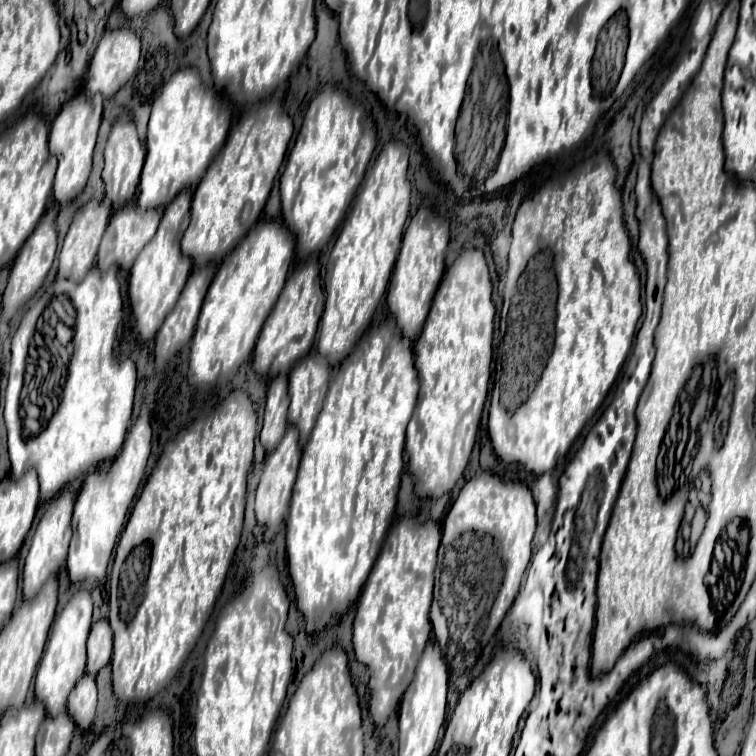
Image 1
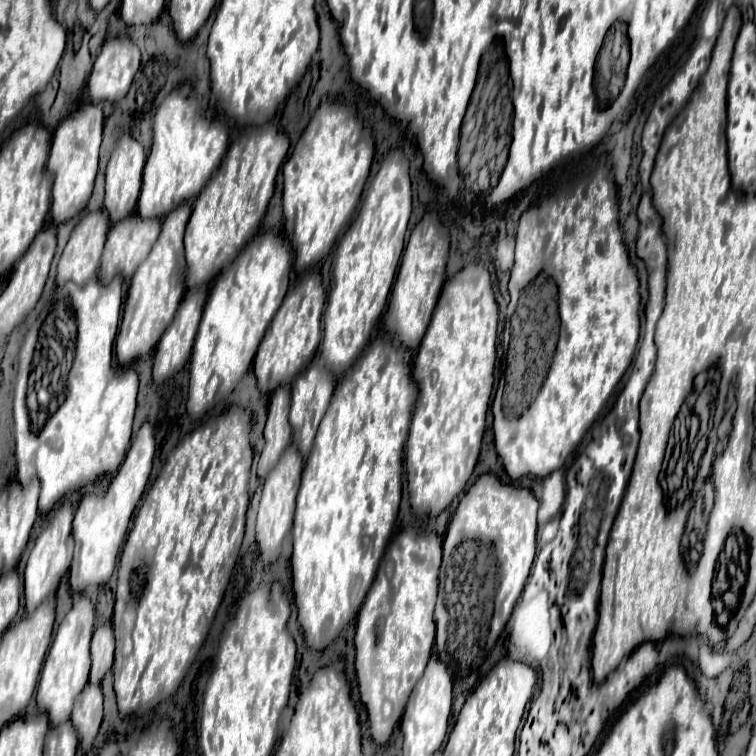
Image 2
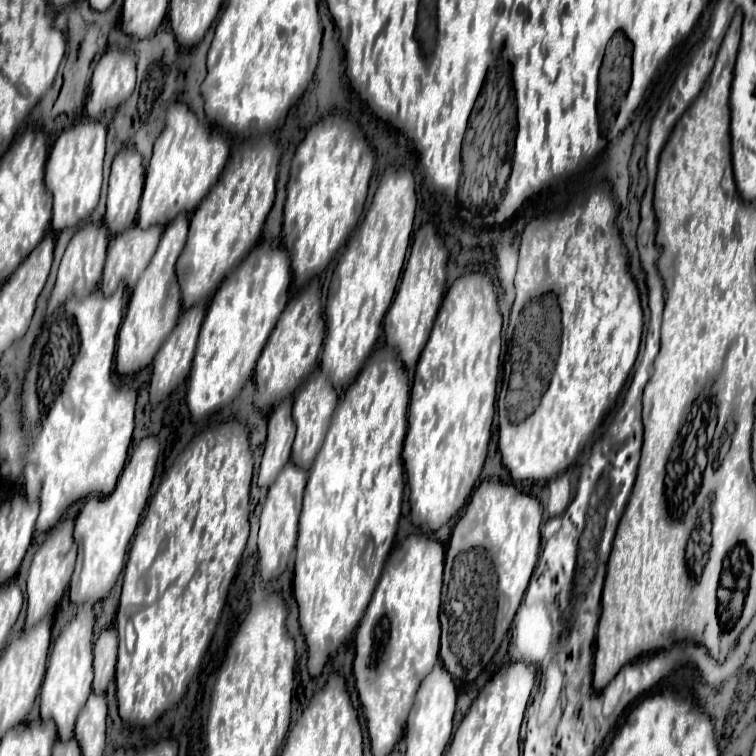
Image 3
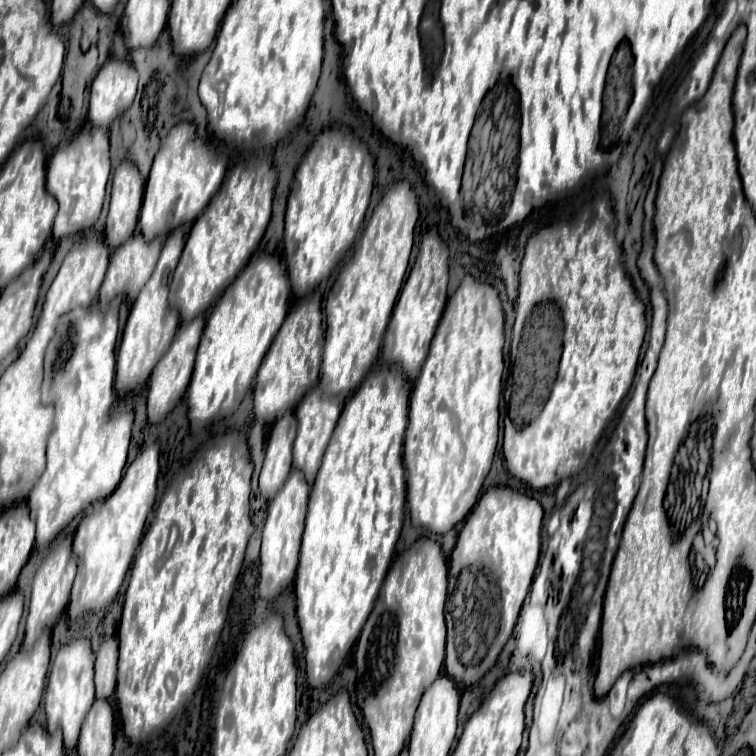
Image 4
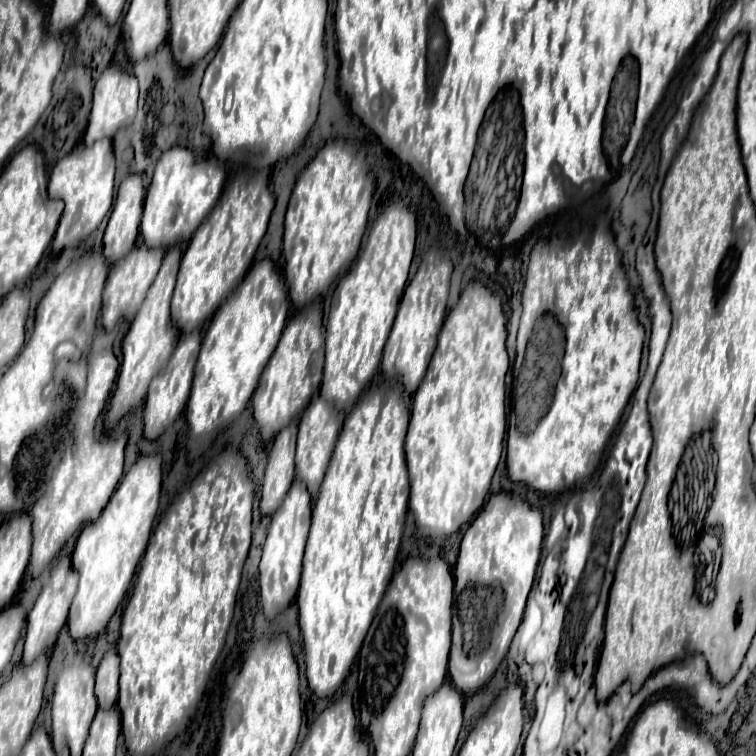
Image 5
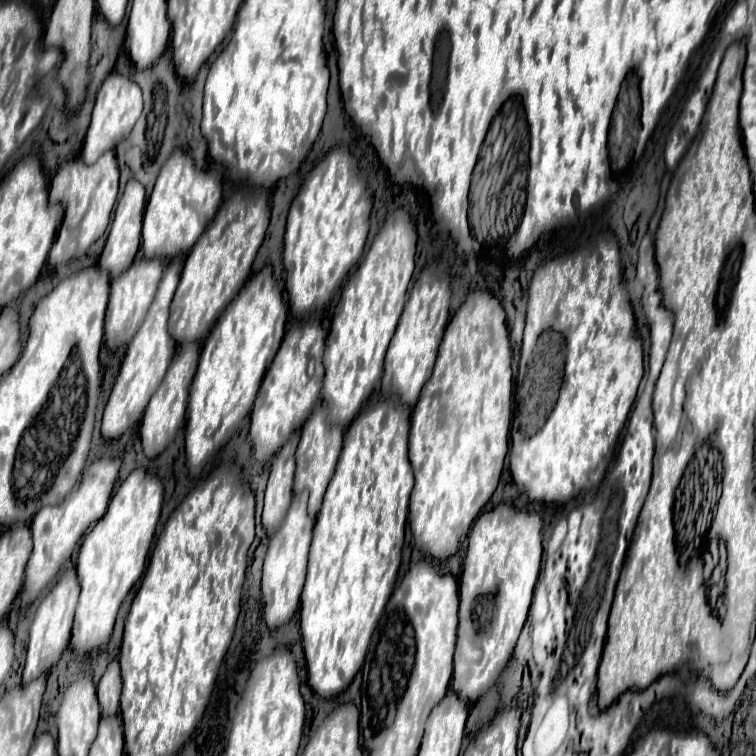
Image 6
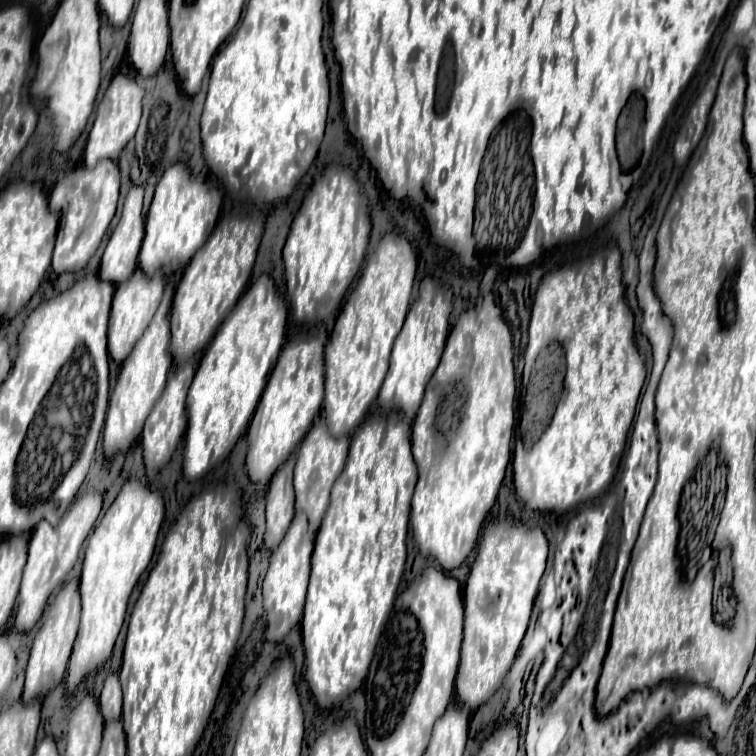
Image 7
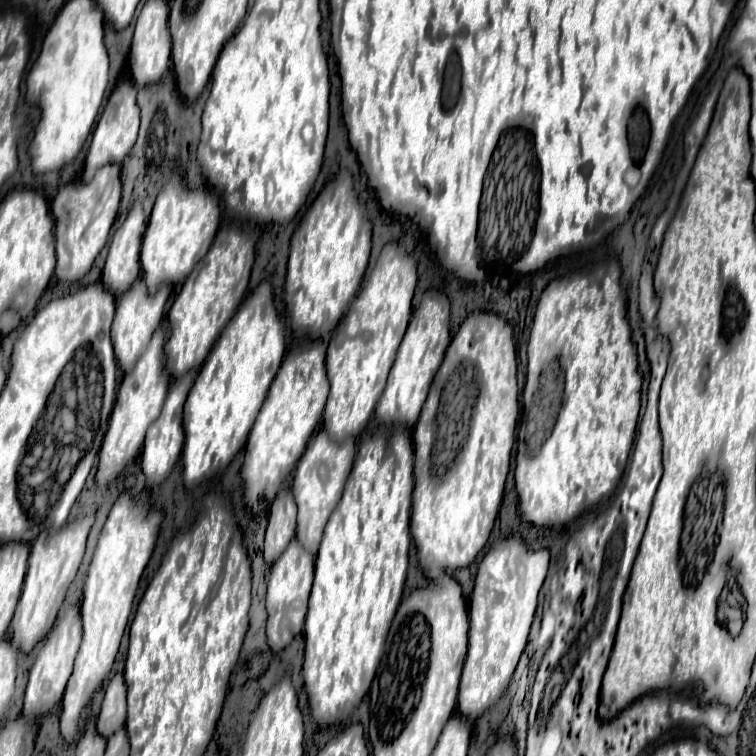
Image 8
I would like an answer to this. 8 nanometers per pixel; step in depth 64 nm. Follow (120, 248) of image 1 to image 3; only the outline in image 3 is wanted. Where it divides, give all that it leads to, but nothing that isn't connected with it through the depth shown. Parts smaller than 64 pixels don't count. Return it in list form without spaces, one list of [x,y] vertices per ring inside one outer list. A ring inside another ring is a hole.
[[[132,224],[128,230],[112,236],[102,274],[102,292],[106,296],[110,296],[120,282],[134,288],[140,272],[144,272],[152,252],[156,250],[160,234],[160,226],[140,230],[136,224]]]

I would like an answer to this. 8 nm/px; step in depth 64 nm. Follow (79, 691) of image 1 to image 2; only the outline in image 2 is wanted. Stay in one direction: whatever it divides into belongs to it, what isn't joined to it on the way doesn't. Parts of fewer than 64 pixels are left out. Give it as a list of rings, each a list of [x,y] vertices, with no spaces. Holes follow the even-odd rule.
[[[88,682],[72,708],[72,724],[80,736],[84,752],[90,750],[102,722],[102,692],[98,684]]]

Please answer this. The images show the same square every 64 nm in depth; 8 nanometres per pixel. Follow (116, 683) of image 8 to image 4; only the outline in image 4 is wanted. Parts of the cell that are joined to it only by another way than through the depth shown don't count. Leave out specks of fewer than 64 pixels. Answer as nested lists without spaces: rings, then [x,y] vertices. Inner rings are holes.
[[[108,636],[102,640],[100,650],[96,654],[96,696],[110,698],[116,688],[116,662],[118,662],[118,640],[116,636]]]

